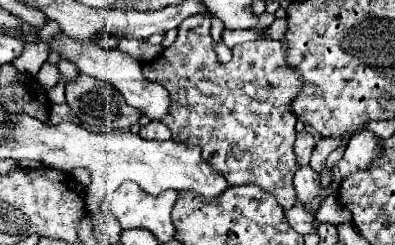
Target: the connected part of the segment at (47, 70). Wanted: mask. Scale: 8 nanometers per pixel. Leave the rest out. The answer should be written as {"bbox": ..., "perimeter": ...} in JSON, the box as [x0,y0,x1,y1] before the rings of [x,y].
{"bbox":[36,63,60,91],"perimeter":[[[46,63],[36,77],[38,77],[38,83],[48,91],[48,89],[52,89],[60,81],[60,69],[58,69],[58,65]]]}

